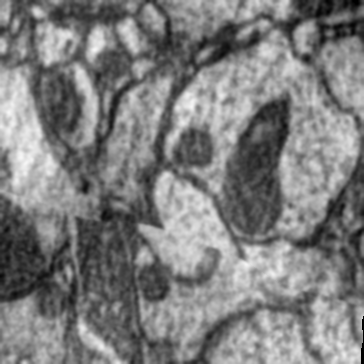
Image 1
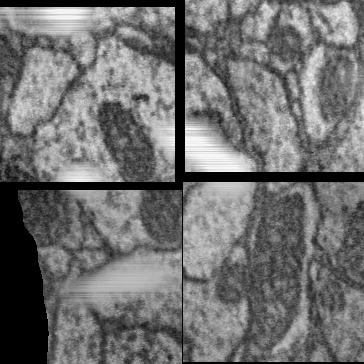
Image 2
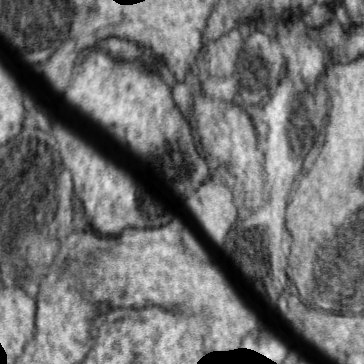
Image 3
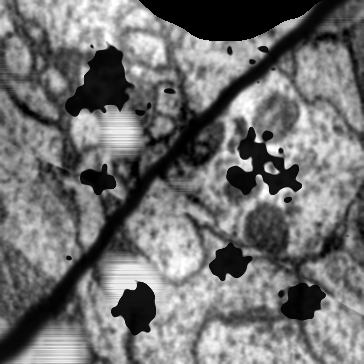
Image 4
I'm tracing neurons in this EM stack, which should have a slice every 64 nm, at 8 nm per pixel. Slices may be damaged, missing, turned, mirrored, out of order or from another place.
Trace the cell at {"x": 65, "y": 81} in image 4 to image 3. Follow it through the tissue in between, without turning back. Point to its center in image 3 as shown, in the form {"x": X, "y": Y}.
{"x": 336, "y": 37}

